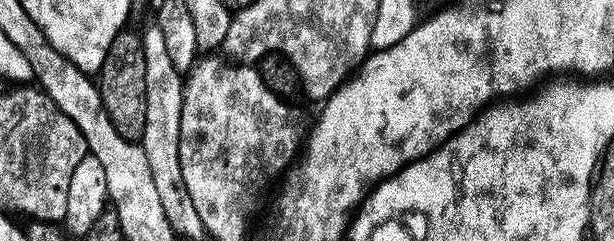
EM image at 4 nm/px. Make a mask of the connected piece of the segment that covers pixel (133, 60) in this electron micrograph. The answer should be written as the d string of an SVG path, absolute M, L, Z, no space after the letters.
M131 31L120 32L113 46L109 46L105 66L97 74L97 87L113 126L117 126L117 134L139 142L147 136L147 63L142 35Z

